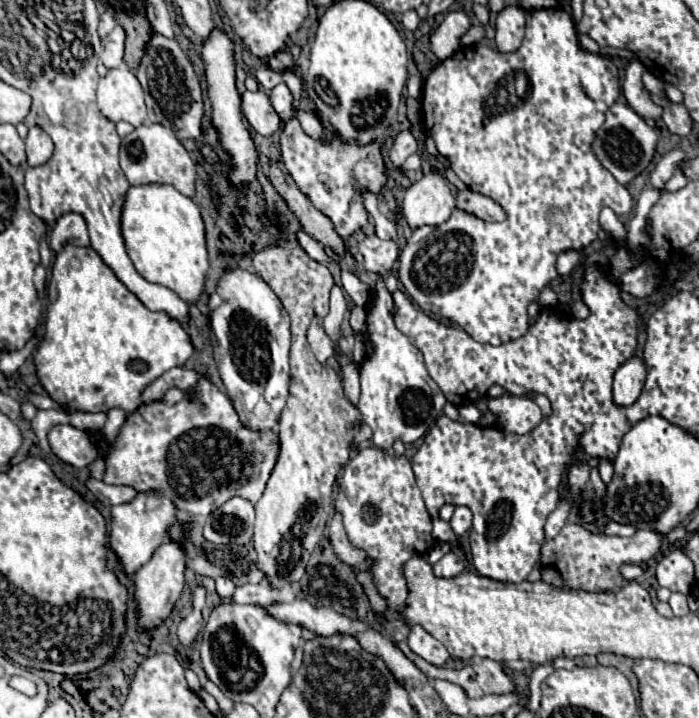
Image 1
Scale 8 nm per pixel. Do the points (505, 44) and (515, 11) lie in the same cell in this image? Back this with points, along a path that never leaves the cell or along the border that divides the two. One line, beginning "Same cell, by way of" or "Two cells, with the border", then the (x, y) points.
Same cell, by way of (503, 23)

